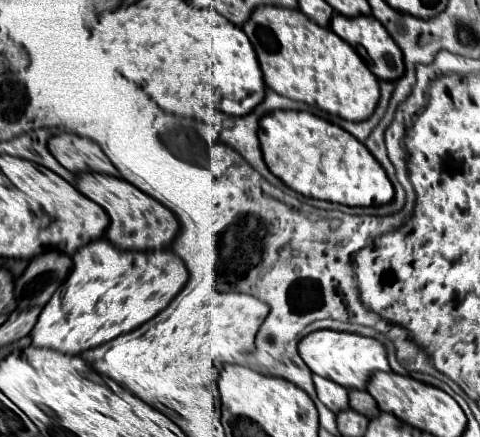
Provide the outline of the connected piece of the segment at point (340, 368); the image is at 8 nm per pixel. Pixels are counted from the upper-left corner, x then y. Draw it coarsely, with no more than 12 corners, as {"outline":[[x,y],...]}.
{"outline":[[314,331],[298,343],[312,373],[364,389],[392,371],[372,337]]}

